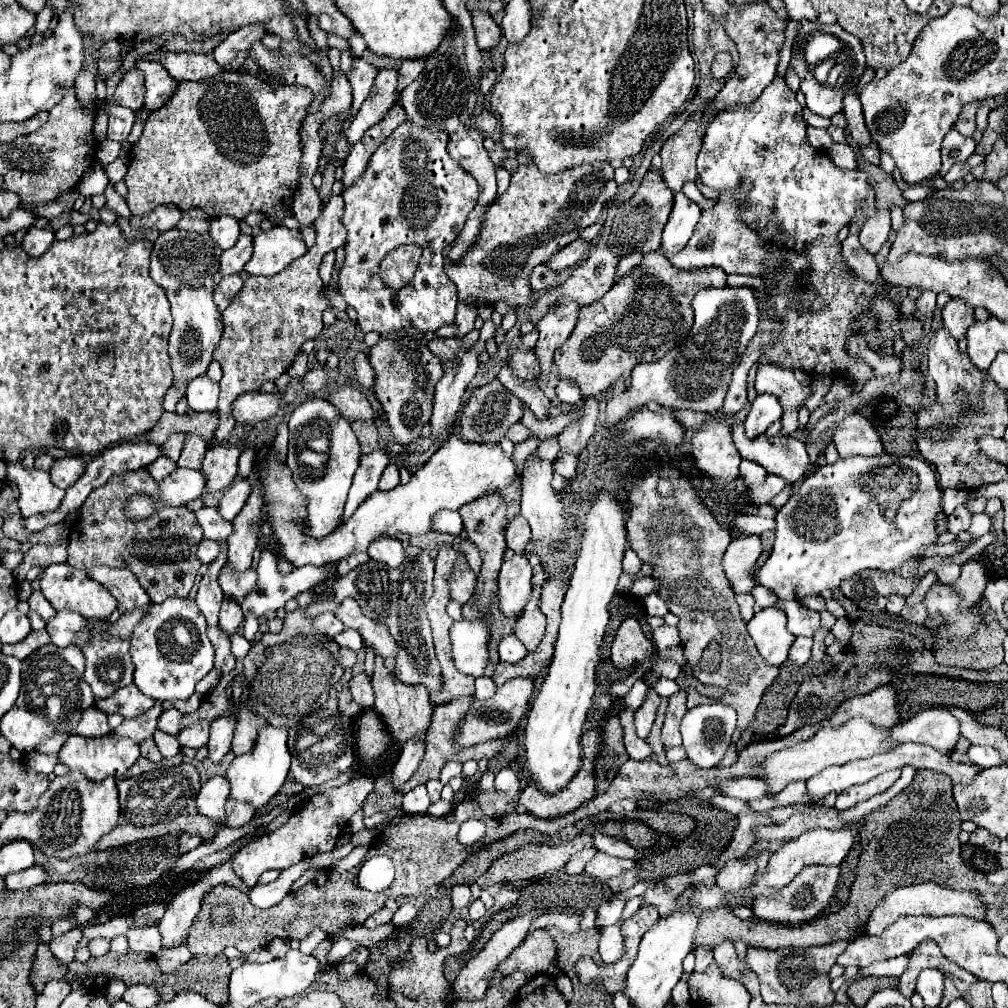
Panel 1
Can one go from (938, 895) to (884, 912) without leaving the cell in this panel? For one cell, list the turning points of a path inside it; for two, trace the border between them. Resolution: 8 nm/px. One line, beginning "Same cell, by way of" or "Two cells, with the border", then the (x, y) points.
Same cell, by way of (911, 897)

